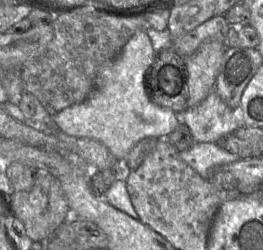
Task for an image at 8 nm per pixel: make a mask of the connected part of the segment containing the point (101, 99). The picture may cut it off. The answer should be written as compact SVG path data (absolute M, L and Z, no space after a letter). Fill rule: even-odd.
M146 31L136 32L116 60L102 67L87 99L63 109L54 116L58 128L69 136L99 141L117 158L124 160L130 149L145 138L166 138L179 123L183 113L154 104L146 95L144 80L156 59Z

